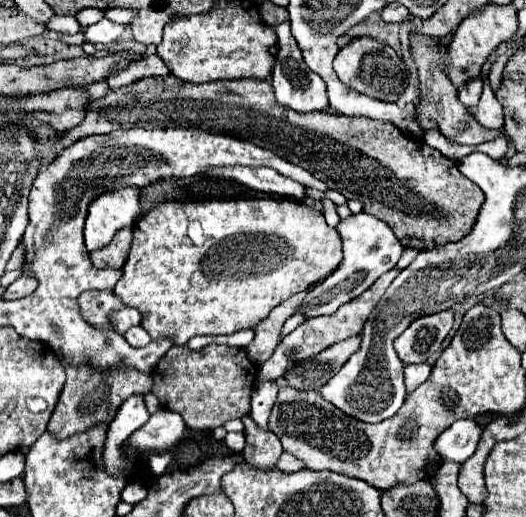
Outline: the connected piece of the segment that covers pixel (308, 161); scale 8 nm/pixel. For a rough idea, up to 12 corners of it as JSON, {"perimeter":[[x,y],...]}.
{"perimeter":[[144,77],[58,149],[132,127],[268,147],[418,251],[464,239],[482,189],[396,125],[282,109],[262,79]]}

